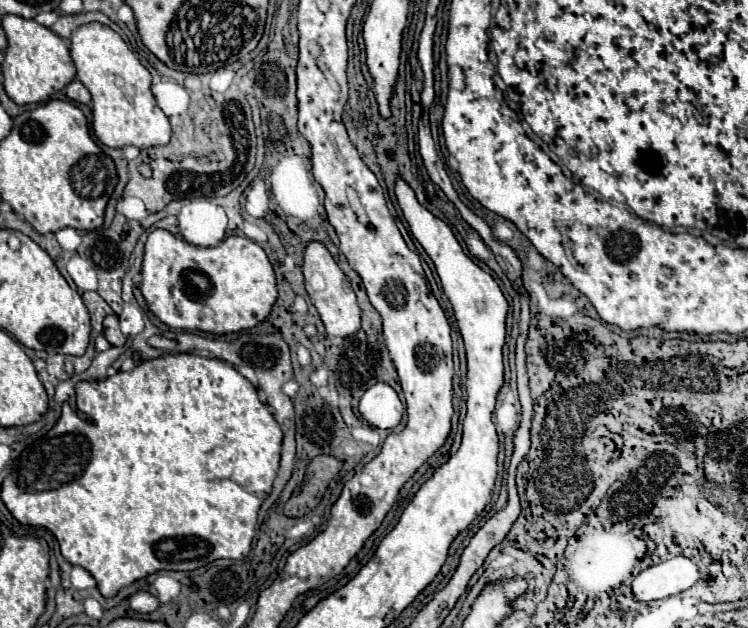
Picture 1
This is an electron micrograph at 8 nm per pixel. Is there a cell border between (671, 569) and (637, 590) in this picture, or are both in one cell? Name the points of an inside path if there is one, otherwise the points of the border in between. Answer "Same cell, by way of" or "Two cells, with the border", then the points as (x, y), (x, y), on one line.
Same cell, by way of (654, 582)

